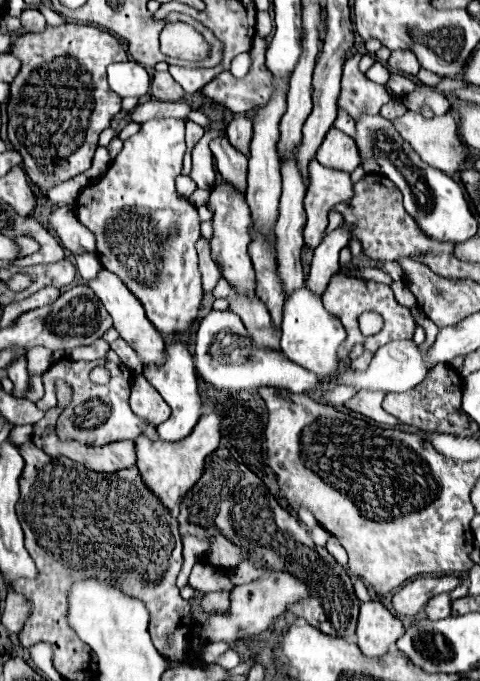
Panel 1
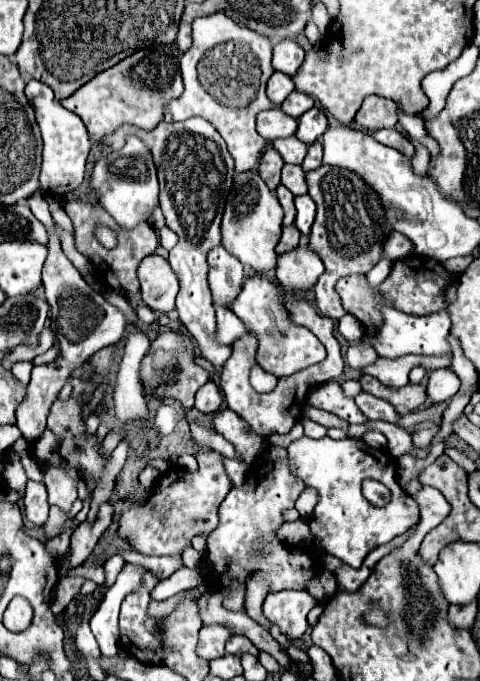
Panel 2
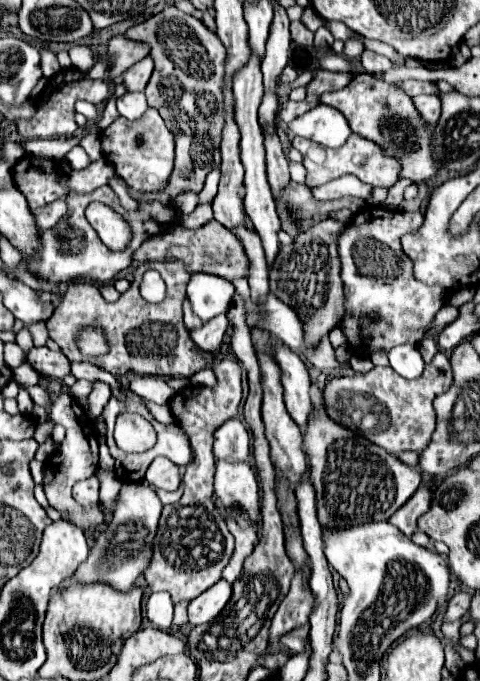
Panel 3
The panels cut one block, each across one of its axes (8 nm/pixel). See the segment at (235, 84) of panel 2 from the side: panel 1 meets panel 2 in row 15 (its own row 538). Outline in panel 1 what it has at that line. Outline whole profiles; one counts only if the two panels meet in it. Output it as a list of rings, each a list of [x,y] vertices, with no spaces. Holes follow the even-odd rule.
[[[216,534],[216,538],[212,540],[212,550],[204,554],[202,560],[218,570],[232,570],[244,560],[244,554],[236,544],[228,542],[222,534]]]

